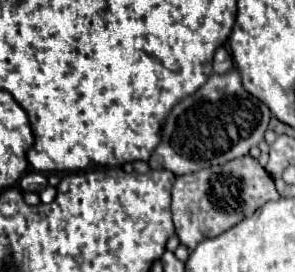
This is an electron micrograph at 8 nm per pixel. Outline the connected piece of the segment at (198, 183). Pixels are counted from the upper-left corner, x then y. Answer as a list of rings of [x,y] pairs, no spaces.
[[[251,155],[233,159],[219,167],[209,167],[197,173],[181,175],[173,185],[173,201],[171,201],[175,233],[179,241],[189,251],[193,251],[203,239],[225,233],[227,229],[237,225],[243,217],[249,217],[255,209],[275,199],[279,199],[279,193],[275,189],[273,179]]]

